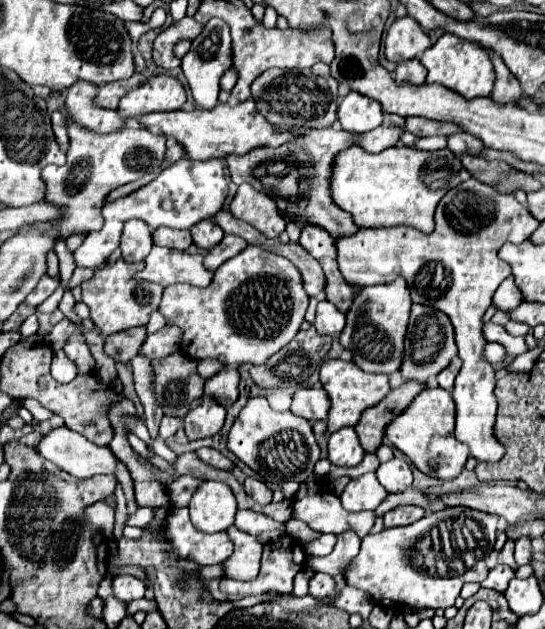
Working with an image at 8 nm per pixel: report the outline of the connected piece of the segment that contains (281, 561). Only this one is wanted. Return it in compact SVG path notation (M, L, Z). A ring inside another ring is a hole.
M285 535L279 541L271 541L263 549L261 571L253 581L221 579L221 591L227 595L261 595L271 589L279 593L289 593L293 589L293 577L301 571L305 563L303 545Z

